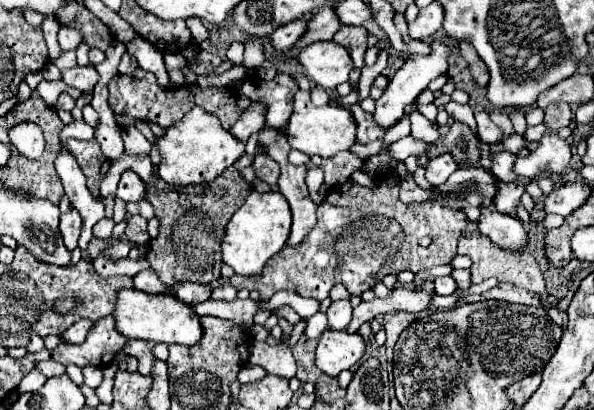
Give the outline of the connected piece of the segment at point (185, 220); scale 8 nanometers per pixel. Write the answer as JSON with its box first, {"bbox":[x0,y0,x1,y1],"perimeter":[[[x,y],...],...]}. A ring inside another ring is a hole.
{"bbox":[145,167,251,285],"perimeter":[[[229,167],[203,195],[181,195],[175,191],[157,191],[151,185],[147,187],[147,201],[153,203],[155,217],[161,221],[159,237],[149,241],[149,251],[145,257],[151,269],[157,271],[165,285],[175,285],[179,281],[211,283],[219,279],[223,265],[221,243],[225,237],[225,227],[237,207],[243,205],[243,199],[251,193],[251,185],[245,183],[235,167]]]}

